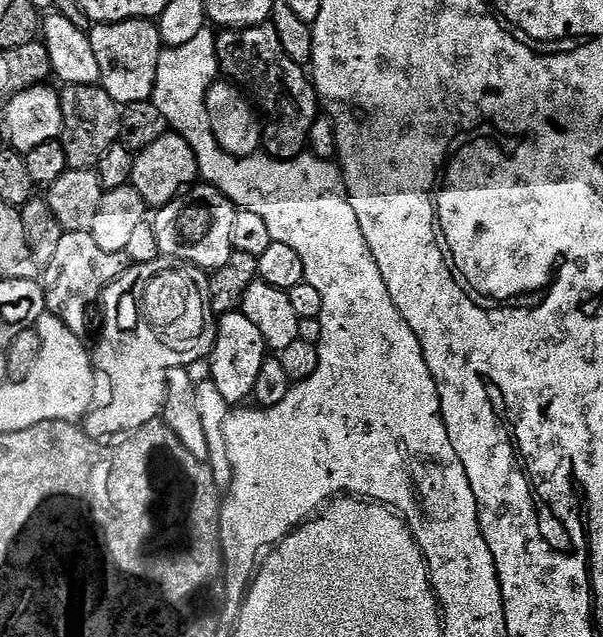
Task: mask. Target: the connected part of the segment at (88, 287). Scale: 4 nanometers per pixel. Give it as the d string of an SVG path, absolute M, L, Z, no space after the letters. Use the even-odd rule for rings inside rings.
M63 232L60 244L56 246L56 255L44 269L44 286L47 310L60 318L77 337L85 338L90 321L86 312L101 302L105 293L117 277L121 277L128 268L125 252L109 253L99 247L93 232ZM46 277L46 279L45 279Z

